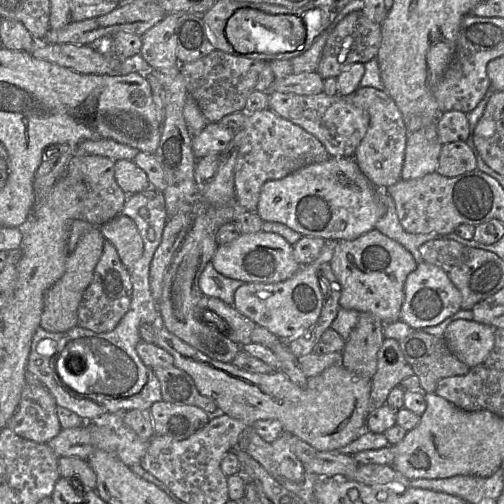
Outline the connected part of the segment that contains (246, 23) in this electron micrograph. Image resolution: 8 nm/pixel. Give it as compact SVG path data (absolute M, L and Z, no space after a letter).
M252 8L238 9L225 26L225 36L239 54L261 53L276 55L298 50L303 45L307 31L297 15L271 15Z

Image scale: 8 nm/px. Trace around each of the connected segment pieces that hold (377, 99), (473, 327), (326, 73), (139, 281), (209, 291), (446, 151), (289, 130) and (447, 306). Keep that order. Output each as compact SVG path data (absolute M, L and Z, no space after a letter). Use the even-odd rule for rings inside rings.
M359 87L354 92L353 102L366 110L370 117L367 132L353 158L363 174L377 189L386 189L401 179L408 137L403 116L395 102L384 90Z
M458 319L451 322L443 335L450 351L470 368L483 364L495 343L492 325L474 320Z
M354 11L345 16L329 34L316 72L323 78L337 78L349 65L376 59L381 42L380 24L369 20L363 11Z
M156 191L152 200L148 200L143 193L128 195L121 214L135 222L144 244L142 256L129 271L132 299L128 311L109 332L95 333L80 326L65 332L49 332L39 327L32 338L27 361L27 371L50 392L56 404L74 412L83 421L90 421L105 413L147 410L162 400L160 382L152 369L142 362L136 347L141 340L140 326L145 323L158 324L160 319L149 274L153 255L168 221L164 195ZM150 228L154 230L153 240L147 237Z
M212 262L206 265L199 279L199 287L204 296L218 298L232 306L234 294L243 284L242 281L230 279L218 273Z
M466 141L443 144L437 172L445 177L456 177L477 169L477 159Z
M270 109L246 114L244 126L235 131L233 139L238 146L234 167L236 200L248 212L256 213L261 187L265 182L281 179L305 166L330 158L318 139Z
M424 261L419 263L405 280L400 321L408 324L413 330L436 326L461 310L461 302L461 293L448 274L442 268Z

